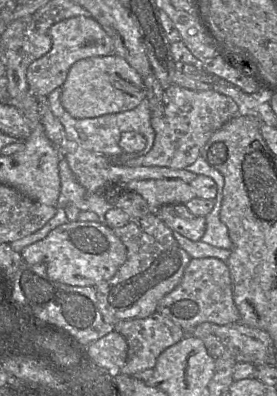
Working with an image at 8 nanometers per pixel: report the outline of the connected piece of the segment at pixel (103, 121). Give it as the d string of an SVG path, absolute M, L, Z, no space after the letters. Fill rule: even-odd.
M61 87L54 89L48 95L51 112L64 127L67 138L76 142L82 148L102 154L110 159L117 159L123 153L122 148L119 146L121 134L123 132L134 131L142 134L146 139L145 148L140 152L136 152L136 155L146 155L152 149L155 140L155 131L150 122L151 111L147 98L144 98L136 108L129 111L107 114L96 118L78 119L72 117L64 109L60 97Z

